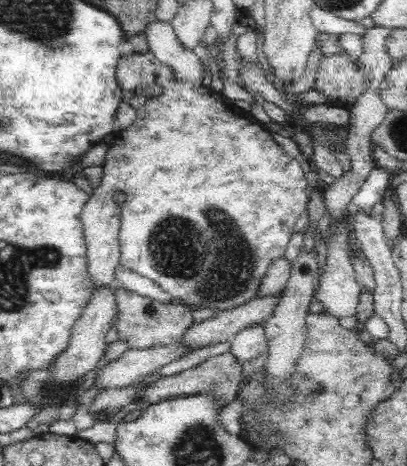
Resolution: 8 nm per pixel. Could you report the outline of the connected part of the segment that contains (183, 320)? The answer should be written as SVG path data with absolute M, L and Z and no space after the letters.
M121 286L117 289L117 304L119 304L119 311L112 324L117 327L118 337L125 338L131 348L146 348L175 341L183 337L186 329L192 325L192 309L183 303L161 305Z

